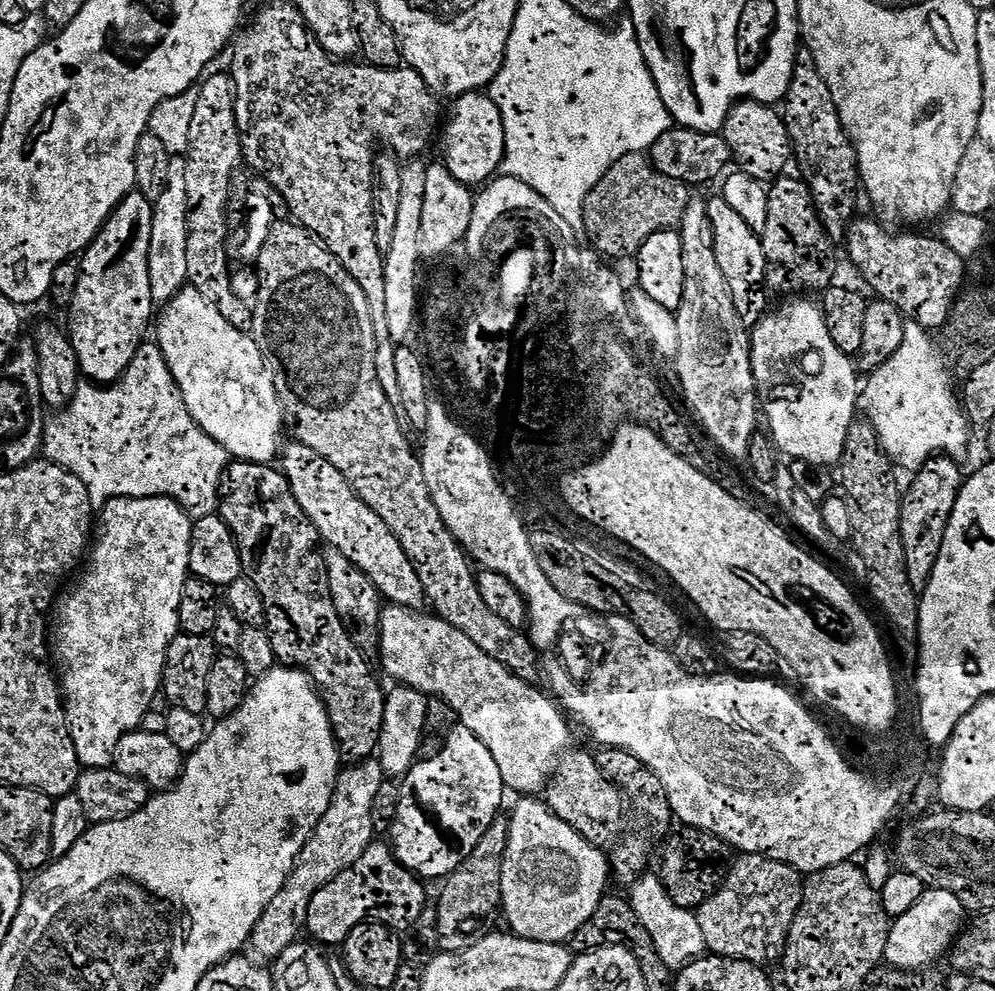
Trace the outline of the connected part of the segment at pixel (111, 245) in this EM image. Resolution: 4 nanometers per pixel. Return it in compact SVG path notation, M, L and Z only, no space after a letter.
M140 191L129 192L79 257L80 277L68 308L66 335L72 342L81 373L97 386L115 384L123 376L154 316L148 265L150 248L144 248L150 246L152 210L153 201Z

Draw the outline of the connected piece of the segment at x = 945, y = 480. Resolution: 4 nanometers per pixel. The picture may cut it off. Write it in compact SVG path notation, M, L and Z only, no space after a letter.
M937 454L920 468L915 469L913 476L916 477L913 478L908 493L906 491L903 493L900 506L900 551L909 583L913 586L923 586L927 584L928 576L940 553L940 543L944 537L952 507L956 505L956 495L962 487L962 475L960 476L960 468L953 459L944 454Z

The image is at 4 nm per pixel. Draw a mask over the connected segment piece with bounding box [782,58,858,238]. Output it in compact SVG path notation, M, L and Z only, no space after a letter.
M800 58L796 61L788 93L782 101L782 115L788 136L792 139L795 159L804 163L806 171L816 172L810 179L810 191L816 210L822 210L820 223L824 225L829 237L843 237L848 231L848 225L857 215L852 194L854 186L857 187L858 184L854 175L858 168L856 151L852 140L844 133L826 82L807 59Z

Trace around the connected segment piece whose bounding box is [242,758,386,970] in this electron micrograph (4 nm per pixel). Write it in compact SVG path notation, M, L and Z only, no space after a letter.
M376 758L353 763L337 775L336 786L332 790L332 801L328 804L326 814L322 814L318 826L312 831L312 836L296 859L296 865L288 875L288 880L278 890L270 906L266 906L262 918L258 918L250 938L243 946L242 956L250 963L257 964L257 969L264 970L275 964L282 950L297 943L299 936L296 935L305 927L308 907L314 894L318 894L322 886L329 884L338 874L342 874L342 870L352 866L369 844L373 843L372 803L380 792L380 783L385 783L385 780L384 771Z

